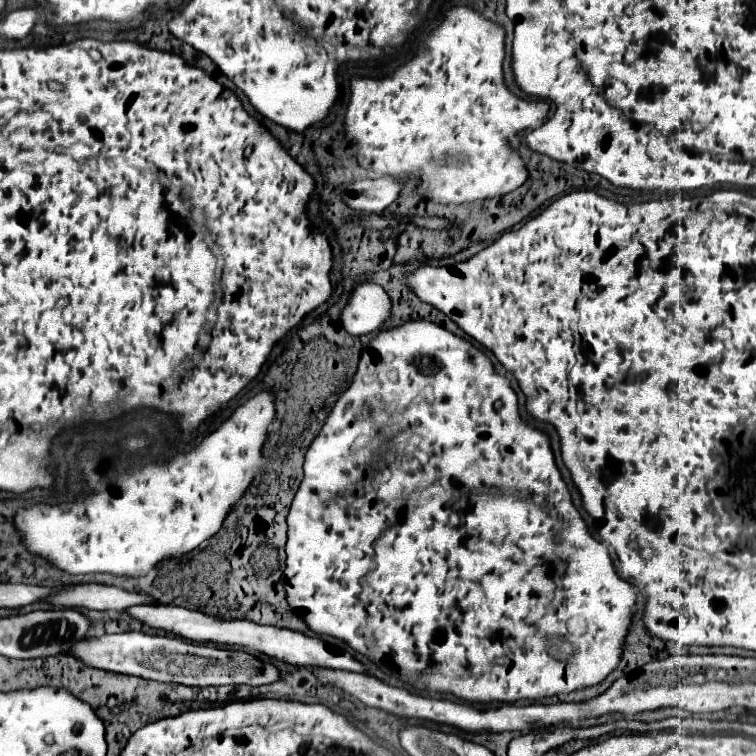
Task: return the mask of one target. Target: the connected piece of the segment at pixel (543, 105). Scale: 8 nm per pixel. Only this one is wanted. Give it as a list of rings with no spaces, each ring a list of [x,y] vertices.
[[[455,6],[455,8],[445,12],[445,20],[441,22],[441,26],[437,26],[425,38],[423,46],[419,48],[419,54],[415,58],[411,58],[409,62],[397,66],[391,76],[385,76],[385,78],[351,78],[351,98],[347,104],[343,128],[345,128],[345,140],[351,146],[355,146],[355,158],[357,158],[359,166],[375,170],[379,174],[389,174],[389,176],[417,174],[421,180],[417,194],[423,196],[425,200],[439,202],[439,204],[463,204],[463,202],[473,202],[473,200],[489,200],[489,198],[499,198],[499,196],[505,196],[505,194],[517,190],[529,176],[527,166],[517,152],[517,136],[519,136],[519,132],[523,132],[527,128],[535,128],[537,124],[541,124],[547,118],[549,104],[543,100],[525,100],[525,98],[515,96],[507,88],[505,78],[503,78],[503,58],[505,58],[505,30],[503,30],[503,26],[481,16],[477,10],[473,10],[469,6]]]

